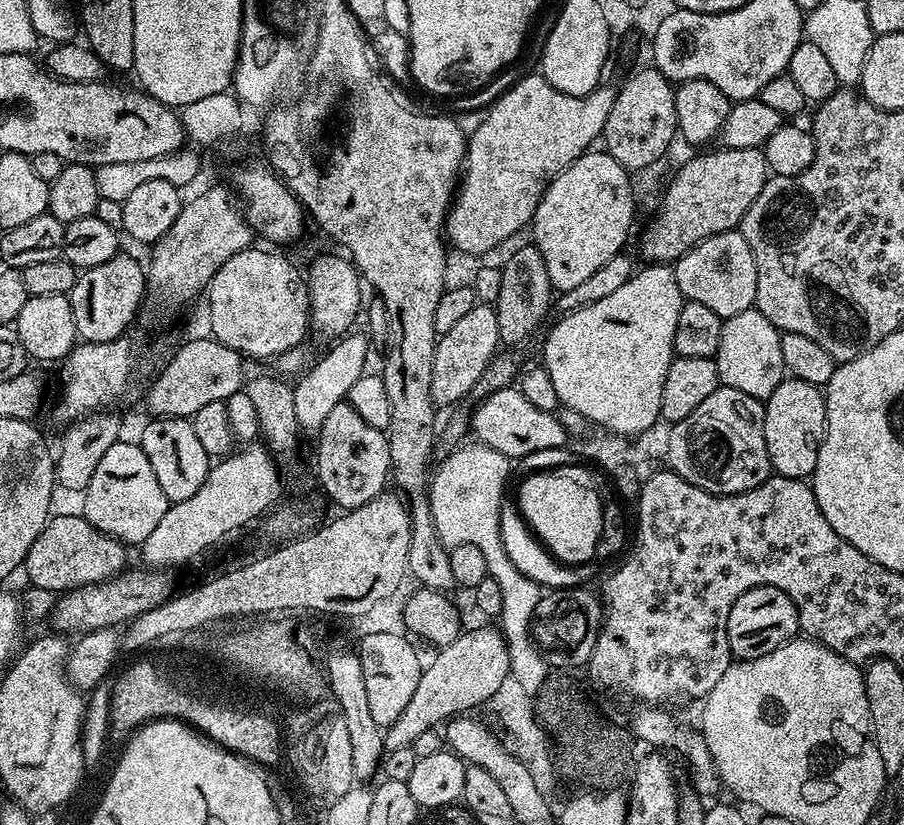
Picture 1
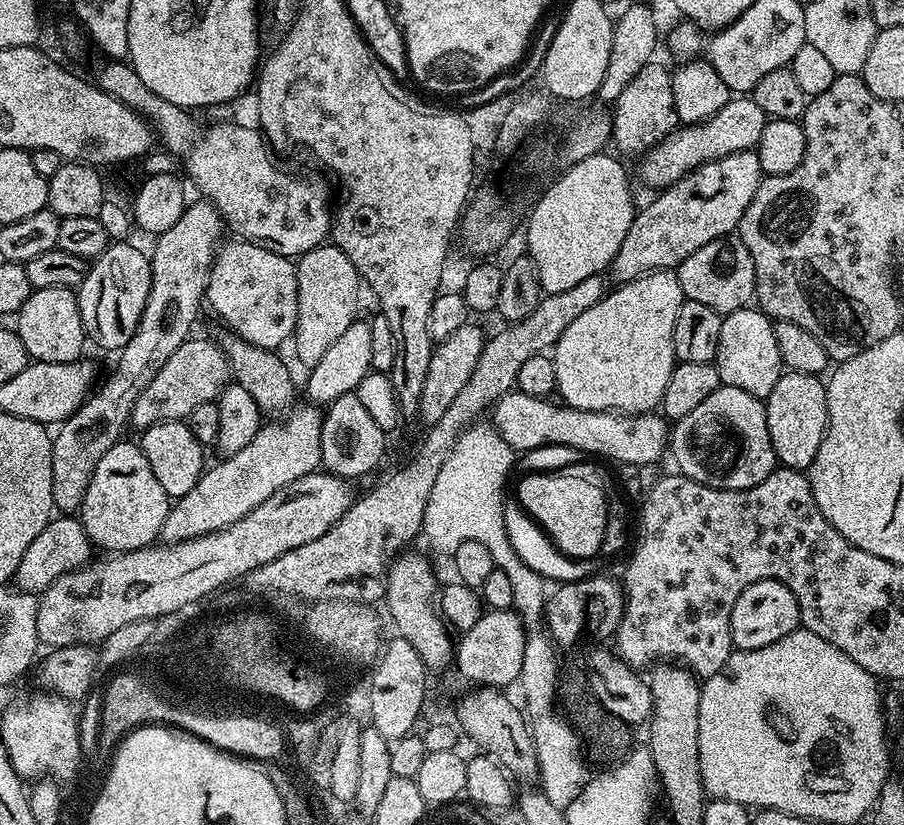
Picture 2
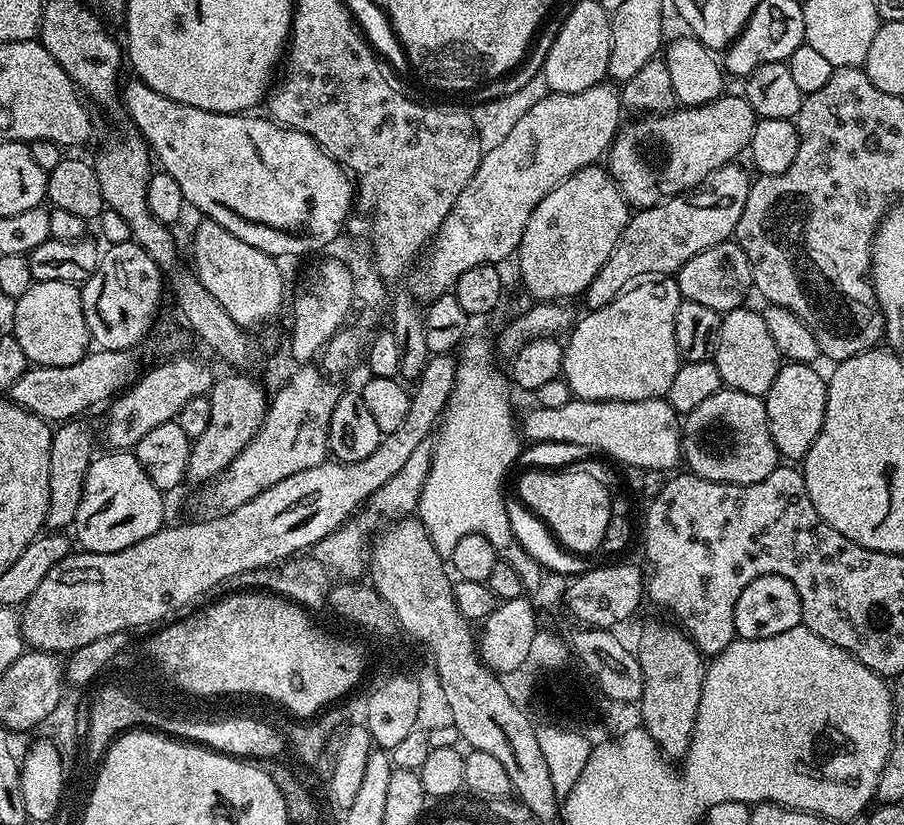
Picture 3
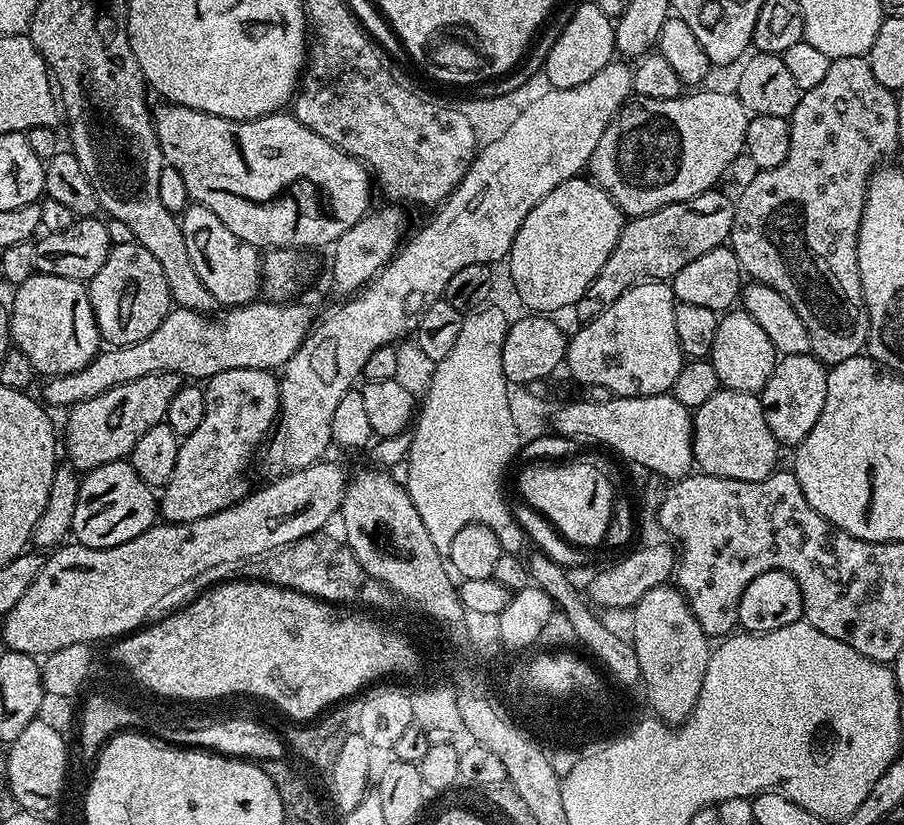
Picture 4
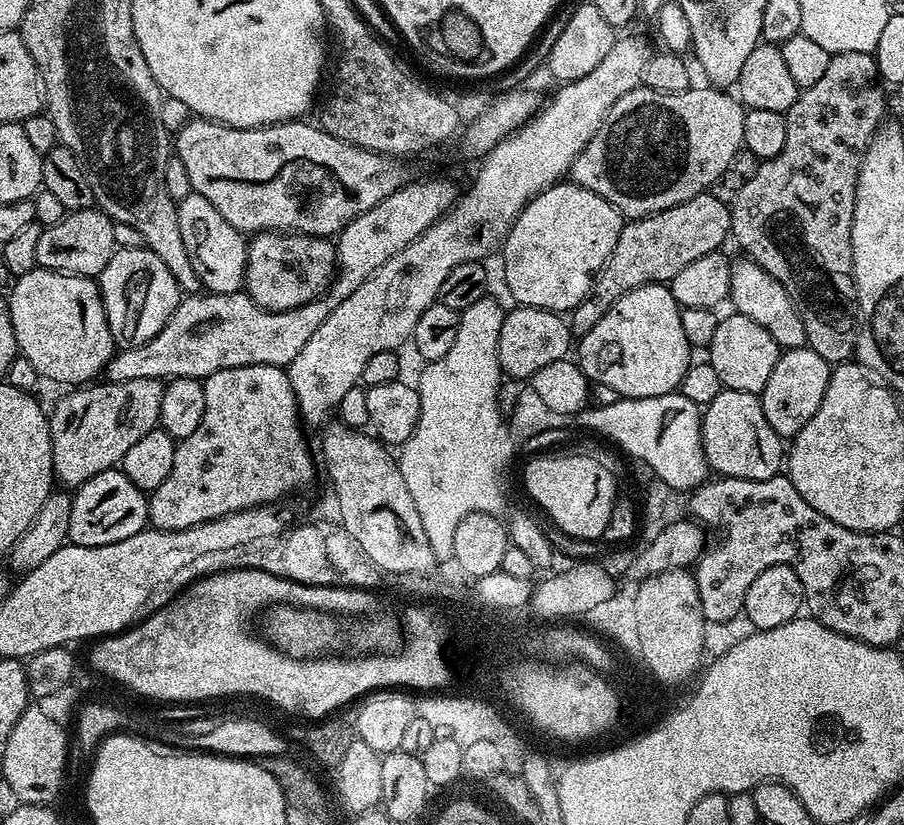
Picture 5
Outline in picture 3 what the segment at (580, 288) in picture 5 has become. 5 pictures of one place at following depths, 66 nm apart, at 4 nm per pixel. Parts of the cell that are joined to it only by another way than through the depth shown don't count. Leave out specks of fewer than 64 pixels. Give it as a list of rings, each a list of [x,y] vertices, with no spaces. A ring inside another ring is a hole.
[[[599,163],[578,170],[570,178],[566,178],[530,214],[530,222],[526,222],[526,230],[522,234],[522,242],[518,249],[520,260],[520,280],[524,288],[536,302],[564,302],[567,296],[579,297],[594,282],[594,274],[602,270],[602,262],[610,258],[610,250],[618,242],[622,230],[628,225],[630,205],[624,201],[620,187],[608,172],[607,167]]]

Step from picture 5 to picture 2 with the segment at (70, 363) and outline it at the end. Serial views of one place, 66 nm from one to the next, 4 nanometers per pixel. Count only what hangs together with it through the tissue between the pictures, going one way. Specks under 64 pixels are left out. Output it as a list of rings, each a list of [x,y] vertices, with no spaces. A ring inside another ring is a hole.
[[[37,288],[21,306],[14,327],[33,361],[74,362],[81,359],[86,345],[84,327],[80,317],[80,301],[71,288]]]

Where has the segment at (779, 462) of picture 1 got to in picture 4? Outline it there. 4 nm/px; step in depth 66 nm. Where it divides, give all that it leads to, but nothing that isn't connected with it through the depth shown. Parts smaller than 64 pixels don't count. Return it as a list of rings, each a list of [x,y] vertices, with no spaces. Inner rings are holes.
[[[811,354],[780,356],[774,370],[760,393],[762,410],[766,414],[766,426],[774,434],[777,445],[795,446],[814,430],[818,414],[822,414],[822,402],[826,402],[826,378],[828,368]]]

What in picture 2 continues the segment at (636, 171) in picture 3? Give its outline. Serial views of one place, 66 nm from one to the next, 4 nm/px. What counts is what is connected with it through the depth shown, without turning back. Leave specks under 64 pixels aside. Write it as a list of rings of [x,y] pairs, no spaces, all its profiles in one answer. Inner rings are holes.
[[[729,98],[726,106],[718,110],[703,124],[686,124],[677,127],[675,132],[659,140],[650,151],[644,153],[640,172],[652,190],[669,188],[678,182],[687,172],[692,172],[711,160],[726,158],[726,154],[747,152],[755,149],[758,138],[762,138],[762,130],[769,122],[767,114],[750,98]]]

